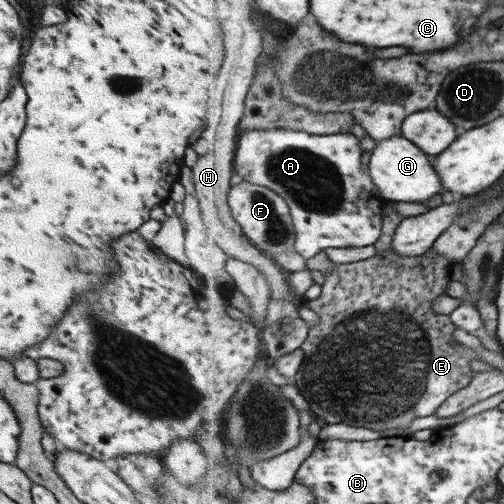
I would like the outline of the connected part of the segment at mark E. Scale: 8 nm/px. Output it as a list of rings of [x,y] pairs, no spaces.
[[[393,201],[386,202],[386,204],[382,208],[383,236],[374,244],[376,254],[368,259],[336,265],[332,271],[323,272],[324,283],[322,284],[321,298],[310,300],[307,304],[307,307],[319,316],[319,322],[310,326],[307,337],[302,341],[305,360],[303,360],[301,368],[299,368],[297,374],[294,376],[293,382],[309,403],[311,412],[322,424],[339,424],[339,422],[345,422],[345,424],[351,424],[351,426],[355,427],[365,426],[365,428],[371,428],[373,426],[375,430],[381,431],[395,427],[406,427],[415,419],[435,415],[451,395],[454,395],[457,390],[469,386],[469,383],[477,374],[473,371],[471,362],[473,360],[480,360],[479,354],[473,348],[469,348],[469,346],[463,344],[456,345],[455,338],[453,338],[453,332],[455,332],[456,328],[455,324],[451,322],[449,315],[437,314],[437,311],[433,310],[433,303],[442,294],[447,292],[447,288],[451,284],[453,262],[446,256],[433,251],[433,248],[425,254],[416,257],[397,254],[393,250],[393,247],[391,247],[391,239],[397,233],[397,228],[401,225],[404,216],[398,213],[398,210],[395,210],[396,205]]]

